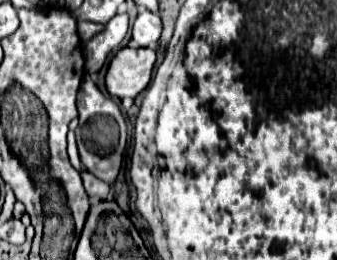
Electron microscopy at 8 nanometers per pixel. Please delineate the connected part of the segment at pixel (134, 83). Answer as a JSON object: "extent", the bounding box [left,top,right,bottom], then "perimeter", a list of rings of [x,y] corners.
{"extent":[107,47,155,99],"perimeter":[[[123,47],[115,53],[107,69],[107,91],[119,99],[135,99],[151,81],[155,51],[143,47]]]}

